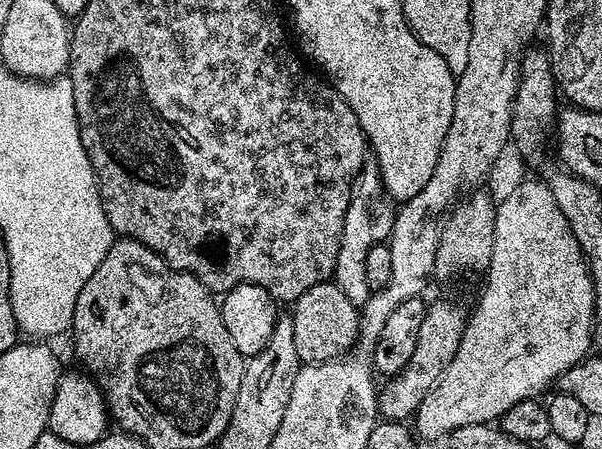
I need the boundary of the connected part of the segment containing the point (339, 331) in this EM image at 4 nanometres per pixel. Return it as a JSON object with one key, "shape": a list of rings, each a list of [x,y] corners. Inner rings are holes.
{"shape":[[[326,281],[307,289],[292,304],[291,314],[293,317],[293,332],[295,333],[295,353],[302,364],[327,363],[337,361],[342,358],[344,351],[349,351],[353,347],[353,342],[357,339],[357,315],[353,312],[353,303],[341,291],[342,288],[336,282]]]}

